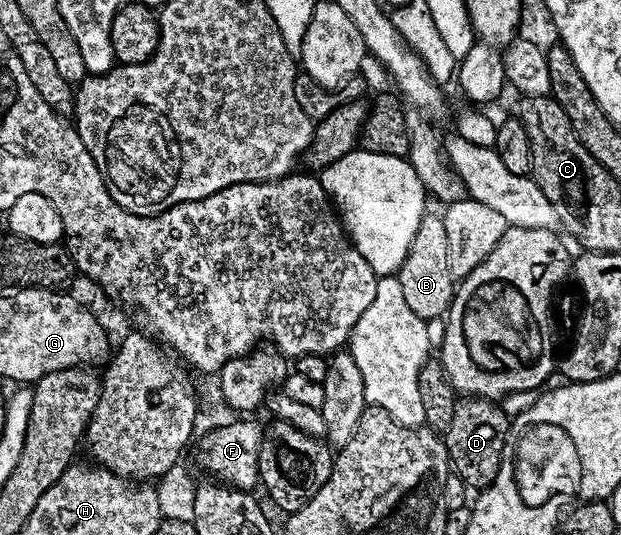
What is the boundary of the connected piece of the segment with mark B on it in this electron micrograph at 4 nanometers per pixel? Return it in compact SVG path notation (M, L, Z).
M427 212L420 220L420 226L416 228L416 236L408 248L408 256L404 256L404 264L399 268L396 277L400 280L400 289L404 291L404 300L416 316L433 320L441 319L450 308L450 302L454 298L456 279L448 268L448 236L444 236L444 220L437 213Z

